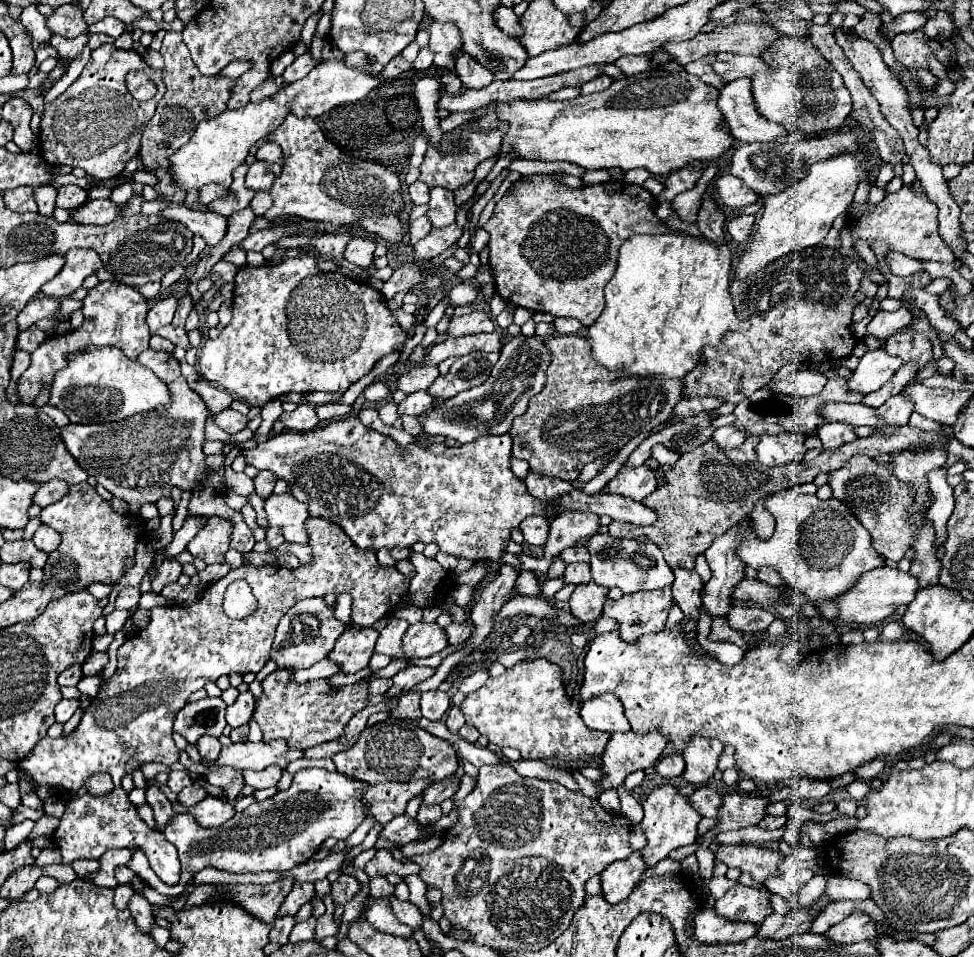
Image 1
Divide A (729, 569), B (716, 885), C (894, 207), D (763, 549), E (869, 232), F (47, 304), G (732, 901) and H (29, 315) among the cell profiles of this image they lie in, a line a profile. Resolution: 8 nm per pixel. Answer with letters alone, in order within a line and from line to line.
A
B
C E
D
F H
G

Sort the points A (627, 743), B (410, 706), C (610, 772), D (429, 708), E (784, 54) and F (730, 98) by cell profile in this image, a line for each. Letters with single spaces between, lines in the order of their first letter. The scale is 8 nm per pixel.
A C
B
D
E
F

